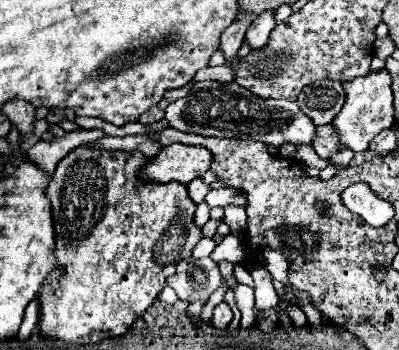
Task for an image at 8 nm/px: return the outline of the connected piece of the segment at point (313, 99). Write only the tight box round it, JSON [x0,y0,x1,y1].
[297,79,345,127]

